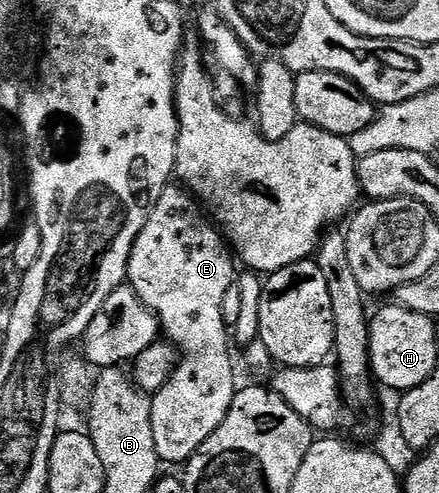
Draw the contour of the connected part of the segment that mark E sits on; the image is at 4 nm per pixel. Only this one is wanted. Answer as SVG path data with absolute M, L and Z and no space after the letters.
M169 184L162 196L158 196L142 232L134 240L126 279L142 304L146 304L146 308L150 308L160 319L163 337L182 352L170 380L166 380L157 394L151 395L154 446L161 463L188 463L198 448L214 436L218 424L226 420L226 412L230 412L238 383L232 371L232 354L228 351L230 328L222 316L222 300L226 300L226 292L234 285L232 262L234 254L225 235L213 225L201 203L183 185Z

